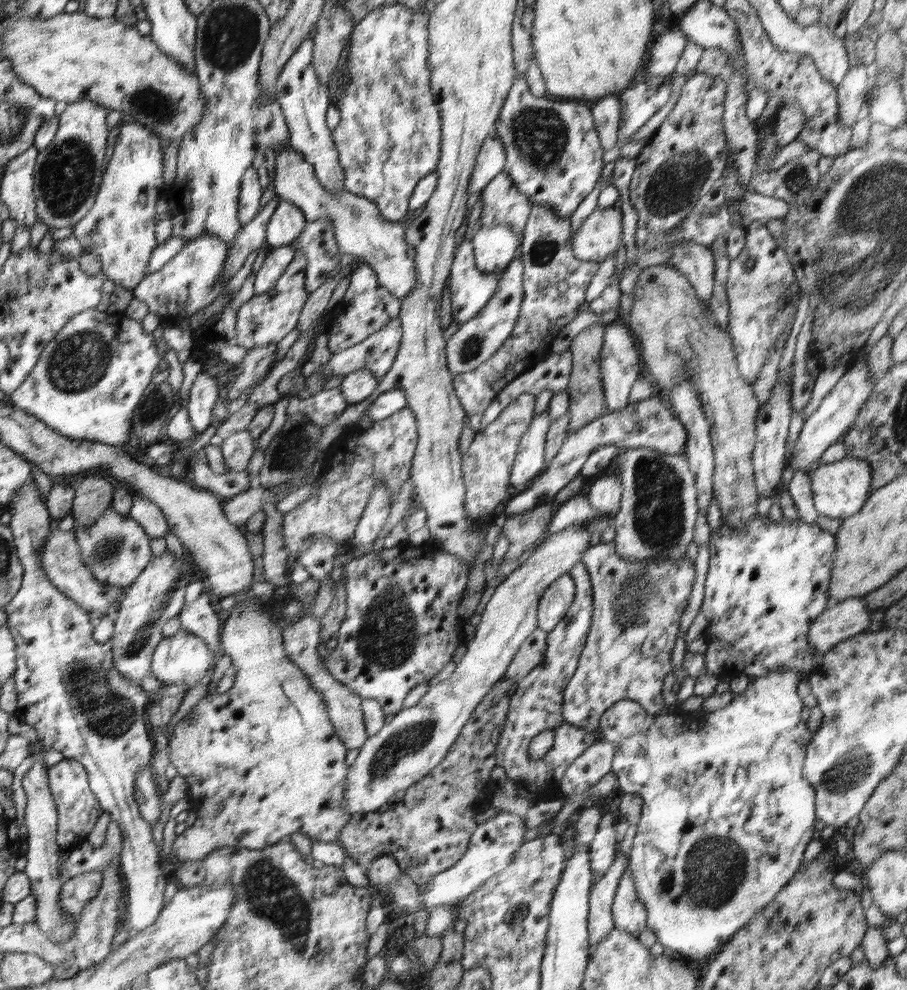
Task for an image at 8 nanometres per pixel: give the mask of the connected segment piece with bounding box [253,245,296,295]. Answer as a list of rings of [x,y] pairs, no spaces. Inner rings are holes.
[[[290,245],[270,249],[260,270],[253,276],[253,294],[272,289],[295,257],[296,251]]]

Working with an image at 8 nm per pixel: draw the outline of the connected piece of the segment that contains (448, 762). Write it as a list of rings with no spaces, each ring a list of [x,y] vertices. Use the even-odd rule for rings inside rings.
[[[504,678],[492,686],[446,756],[424,778],[405,790],[401,802],[391,804],[384,812],[353,814],[337,838],[348,857],[357,860],[366,870],[371,860],[404,848],[408,856],[412,856],[408,862],[409,879],[418,886],[444,873],[462,858],[478,826],[475,816],[490,807],[493,793],[498,788],[490,772],[497,765],[495,746],[500,739],[502,724],[506,722],[510,702],[508,689],[514,682]]]

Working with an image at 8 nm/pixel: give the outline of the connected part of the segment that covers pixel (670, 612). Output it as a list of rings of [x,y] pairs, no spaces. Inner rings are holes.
[[[614,541],[599,542],[588,547],[581,561],[586,565],[593,588],[593,616],[578,667],[563,692],[562,717],[567,725],[594,733],[603,712],[620,700],[633,698],[646,712],[653,715],[663,710],[666,704],[662,697],[662,684],[664,678],[674,671],[672,650],[679,633],[680,619],[686,611],[694,587],[696,571],[695,563],[686,556],[677,561],[652,559],[638,562],[622,558],[616,552]]]

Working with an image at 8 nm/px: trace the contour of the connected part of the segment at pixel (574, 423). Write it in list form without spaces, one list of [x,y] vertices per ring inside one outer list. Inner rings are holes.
[[[593,324],[591,327],[581,330],[571,342],[568,350],[572,355],[572,370],[568,379],[567,393],[569,394],[570,422],[566,434],[574,434],[583,426],[608,413],[604,407],[605,394],[604,383],[599,365],[600,349],[602,348],[605,325]]]

